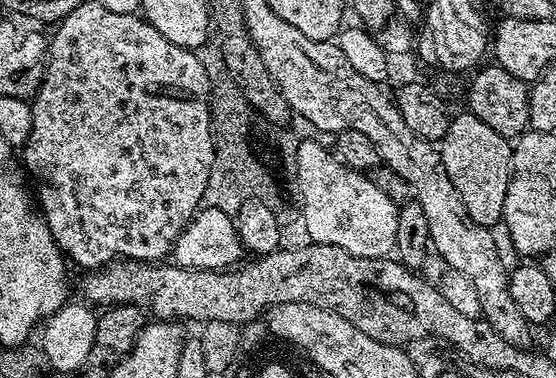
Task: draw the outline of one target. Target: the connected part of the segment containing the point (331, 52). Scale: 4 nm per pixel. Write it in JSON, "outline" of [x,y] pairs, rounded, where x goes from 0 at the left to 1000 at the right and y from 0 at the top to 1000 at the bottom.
{"outline":[[[511,66],[507,87],[486,82],[486,103],[489,108],[450,106],[464,124],[520,291],[549,310],[565,339],[592,357],[619,352],[626,341],[658,357],[658,368],[673,378],[685,429],[723,463],[723,474],[730,474],[739,495],[746,540],[755,540],[755,553],[770,582],[770,632],[782,677],[786,669],[800,690],[797,698],[804,709],[831,717],[831,728],[838,728],[845,749],[853,749],[853,770],[860,770],[863,825],[885,860],[890,881],[903,884],[919,910],[948,915],[959,873],[939,823],[932,823],[924,791],[917,791],[915,714],[906,712],[899,659],[885,630],[887,608],[845,579],[817,484],[802,458],[786,386],[745,357],[745,347],[730,336],[730,315],[723,315],[710,265],[703,254],[689,257],[683,249],[685,228],[678,217],[644,198],[644,188],[637,188],[637,177],[622,167],[615,135],[597,108],[567,108],[543,93],[536,71],[514,77]]]}

